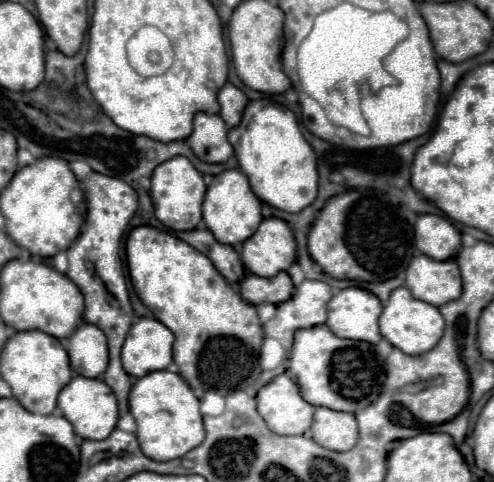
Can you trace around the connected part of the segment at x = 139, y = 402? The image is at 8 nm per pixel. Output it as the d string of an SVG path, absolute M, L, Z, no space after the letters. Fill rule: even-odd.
M168 370L150 372L138 378L130 392L130 414L134 416L138 430L138 442L142 452L152 460L174 460L196 448L204 440L204 424L200 414L200 402L192 394L188 382Z

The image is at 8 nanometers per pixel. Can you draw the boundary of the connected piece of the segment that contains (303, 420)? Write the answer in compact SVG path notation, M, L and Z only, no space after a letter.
M280 374L262 386L256 402L266 426L280 436L306 434L312 426L314 406L302 400L298 384L288 374Z

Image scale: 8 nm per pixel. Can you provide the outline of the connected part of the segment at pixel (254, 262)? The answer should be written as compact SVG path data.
M280 218L262 220L260 228L242 244L242 262L256 276L274 276L296 260L296 240Z

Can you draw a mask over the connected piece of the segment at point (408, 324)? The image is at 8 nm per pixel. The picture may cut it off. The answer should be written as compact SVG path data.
M396 288L380 316L380 334L404 354L424 354L436 346L444 332L444 318L436 306L416 300L408 288Z

